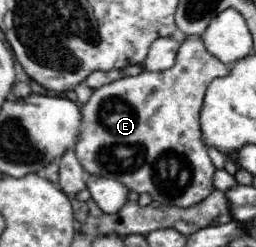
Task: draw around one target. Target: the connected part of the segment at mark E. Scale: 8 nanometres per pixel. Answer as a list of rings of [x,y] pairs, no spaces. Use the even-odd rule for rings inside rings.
[[[185,38],[177,50],[175,66],[165,72],[141,72],[137,76],[121,78],[111,84],[97,88],[89,102],[81,106],[83,122],[79,132],[79,142],[75,144],[75,154],[81,166],[89,174],[109,176],[123,182],[129,190],[149,192],[153,200],[169,206],[193,206],[205,200],[213,192],[213,172],[215,166],[207,154],[207,146],[201,140],[199,110],[203,106],[203,96],[207,86],[229,72],[229,66],[211,56],[201,38]]]

